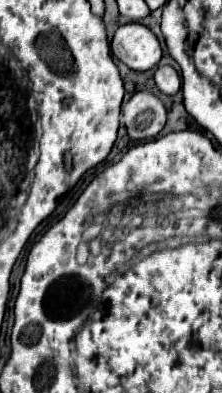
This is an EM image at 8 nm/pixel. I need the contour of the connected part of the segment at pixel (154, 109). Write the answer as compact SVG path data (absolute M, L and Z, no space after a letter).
M149 91L135 93L123 109L123 123L131 141L153 139L165 127L165 119L165 105Z

